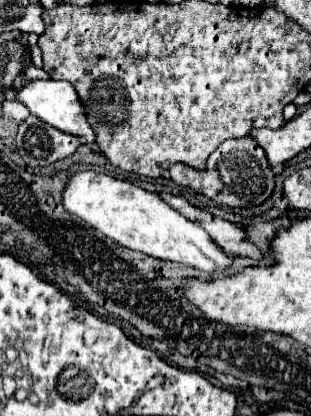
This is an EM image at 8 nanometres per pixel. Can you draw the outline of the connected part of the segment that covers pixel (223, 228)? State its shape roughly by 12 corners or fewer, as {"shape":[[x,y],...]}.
{"shape":[[162,194],[174,210],[200,224],[230,256],[262,258],[262,250],[236,226],[194,208],[180,196]]}

